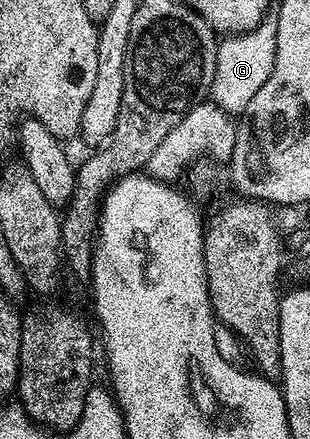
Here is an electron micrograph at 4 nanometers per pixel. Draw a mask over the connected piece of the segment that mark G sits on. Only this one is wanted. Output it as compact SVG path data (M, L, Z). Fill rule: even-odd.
M273 20L261 24L258 30L224 37L217 45L213 82L209 93L214 104L231 116L244 113L253 95L269 80L276 62L276 24Z

